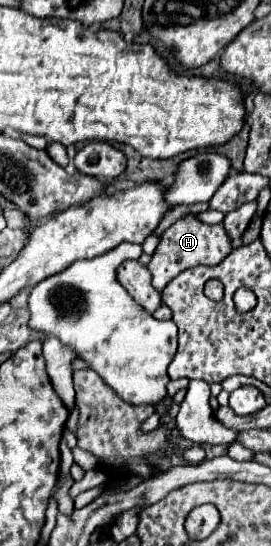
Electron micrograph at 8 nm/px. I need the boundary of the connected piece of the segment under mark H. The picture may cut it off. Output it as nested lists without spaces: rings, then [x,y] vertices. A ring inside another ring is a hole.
[[[188,214],[162,234],[162,240],[160,240],[156,252],[152,254],[150,264],[148,264],[148,270],[152,274],[152,286],[158,292],[162,292],[166,288],[166,284],[176,274],[180,274],[180,272],[184,272],[188,268],[194,268],[194,266],[216,266],[230,252],[232,252],[232,242],[230,242],[230,238],[228,238],[222,224],[208,226],[208,224],[198,222],[192,214]]]

